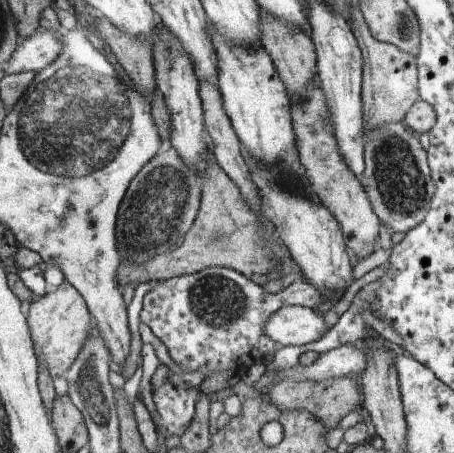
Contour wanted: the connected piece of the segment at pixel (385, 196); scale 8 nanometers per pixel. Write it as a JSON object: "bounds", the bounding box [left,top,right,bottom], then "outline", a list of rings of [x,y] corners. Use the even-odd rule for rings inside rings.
{"bounds":[359,123,435,233],"outline":[[[388,123],[367,133],[363,156],[364,171],[359,180],[377,219],[391,233],[411,230],[424,218],[435,193],[431,169],[425,163],[425,151],[419,141],[403,125]]]}

